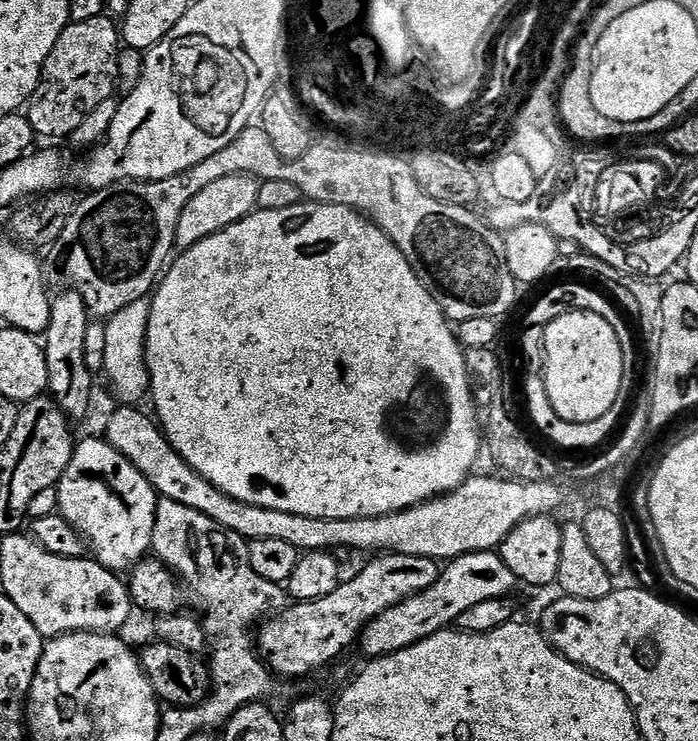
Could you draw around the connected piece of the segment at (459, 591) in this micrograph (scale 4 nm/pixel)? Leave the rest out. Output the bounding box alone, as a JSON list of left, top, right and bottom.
[362,551,518,658]

